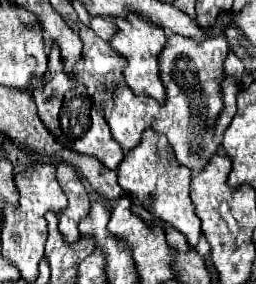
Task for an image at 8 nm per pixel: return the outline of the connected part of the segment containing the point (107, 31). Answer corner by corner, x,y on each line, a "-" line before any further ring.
90,17
90,27
92,27
92,31
94,31
96,35
100,35
100,37
106,39
106,41
112,39
114,29
116,29
114,21
110,21
110,19
102,19
102,17

